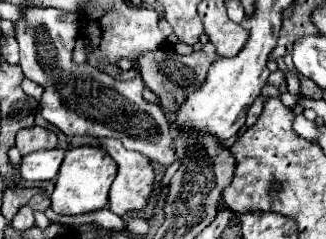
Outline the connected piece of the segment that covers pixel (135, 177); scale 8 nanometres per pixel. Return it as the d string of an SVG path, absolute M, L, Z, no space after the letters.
M103 138L101 148L105 148L119 166L119 174L111 184L107 208L117 216L125 216L133 210L143 210L155 186L155 170L149 158L123 148L123 144L113 138Z

